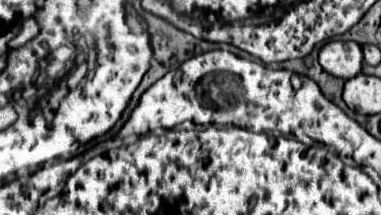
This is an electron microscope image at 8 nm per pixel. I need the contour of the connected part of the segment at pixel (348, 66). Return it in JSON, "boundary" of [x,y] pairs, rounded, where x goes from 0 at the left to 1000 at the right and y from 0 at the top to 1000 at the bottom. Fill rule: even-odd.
{"boundary":[[[864,191],[848,209],[837,237],[837,293],[843,312],[895,367],[927,367],[932,349],[948,340],[953,312],[953,237],[948,209],[932,191]]]}

